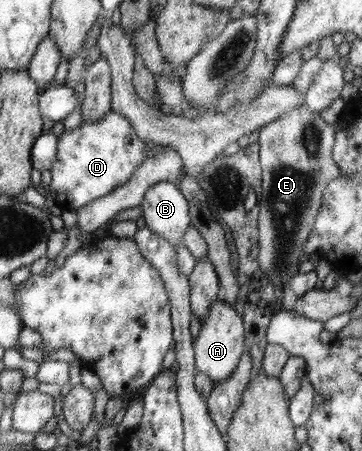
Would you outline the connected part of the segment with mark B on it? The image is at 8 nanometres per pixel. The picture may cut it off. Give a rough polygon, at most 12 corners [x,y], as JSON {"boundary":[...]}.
{"boundary":[[176,184],[146,191],[147,227],[173,247],[192,224],[190,204]]}

